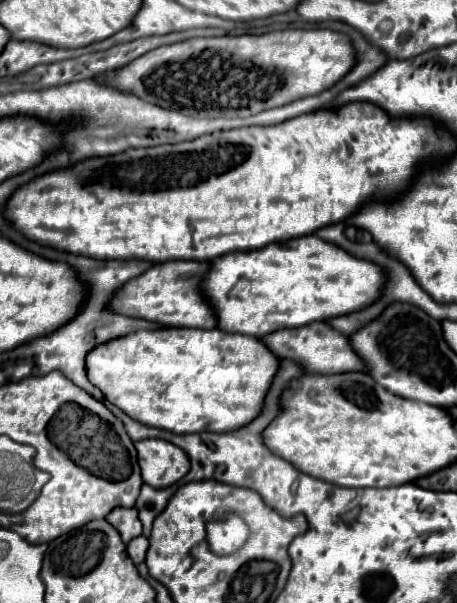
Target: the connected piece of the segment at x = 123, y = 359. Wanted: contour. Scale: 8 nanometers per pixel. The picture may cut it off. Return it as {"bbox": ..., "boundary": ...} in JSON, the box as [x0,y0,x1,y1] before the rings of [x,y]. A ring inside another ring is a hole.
{"bbox":[86,327,278,434],"boundary":[[[166,327],[158,328],[158,330],[138,330],[134,334],[126,334],[122,338],[114,338],[110,342],[98,344],[96,348],[92,348],[86,354],[88,380],[96,388],[100,388],[100,392],[104,394],[104,398],[108,402],[118,406],[130,418],[138,418],[138,422],[142,422],[146,426],[164,428],[164,430],[170,430],[174,434],[186,434],[186,432],[230,432],[230,430],[236,430],[236,428],[248,424],[252,418],[258,416],[258,412],[262,408],[262,402],[264,402],[264,396],[266,396],[266,392],[270,388],[270,382],[272,382],[276,370],[278,370],[278,358],[274,358],[274,354],[270,354],[270,350],[266,350],[266,346],[262,346],[262,342],[258,342],[258,338],[242,338],[242,334],[222,334],[222,330],[218,330],[218,328],[200,330],[200,328]]]}

